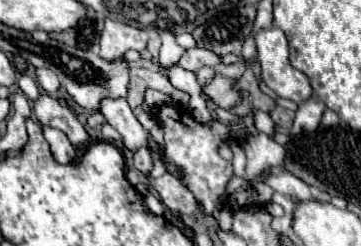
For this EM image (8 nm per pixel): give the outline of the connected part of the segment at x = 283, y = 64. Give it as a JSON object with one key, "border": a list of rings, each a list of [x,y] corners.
{"border":[[[277,26],[259,30],[255,34],[255,44],[263,82],[277,96],[289,98],[295,104],[303,102],[303,98],[311,98],[309,78],[289,62],[289,46],[283,30]]]}

